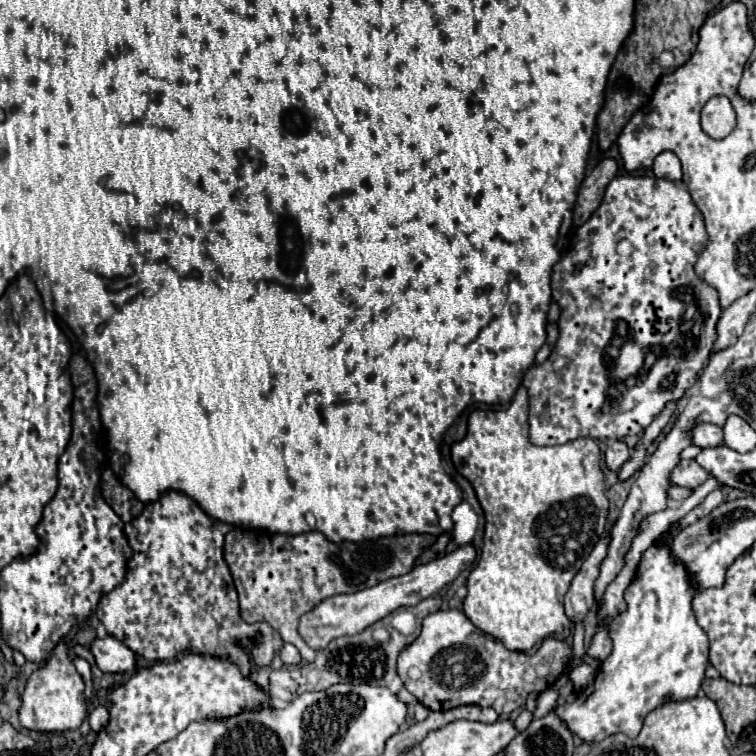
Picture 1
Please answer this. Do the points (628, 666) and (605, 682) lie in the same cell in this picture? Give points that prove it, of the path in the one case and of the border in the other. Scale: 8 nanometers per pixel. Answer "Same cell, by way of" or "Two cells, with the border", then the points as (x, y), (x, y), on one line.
Same cell, by way of (622, 684)

